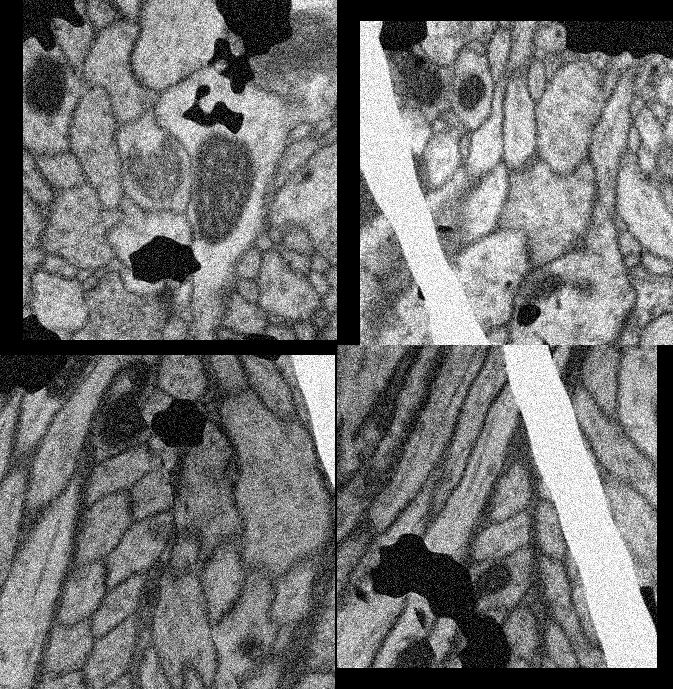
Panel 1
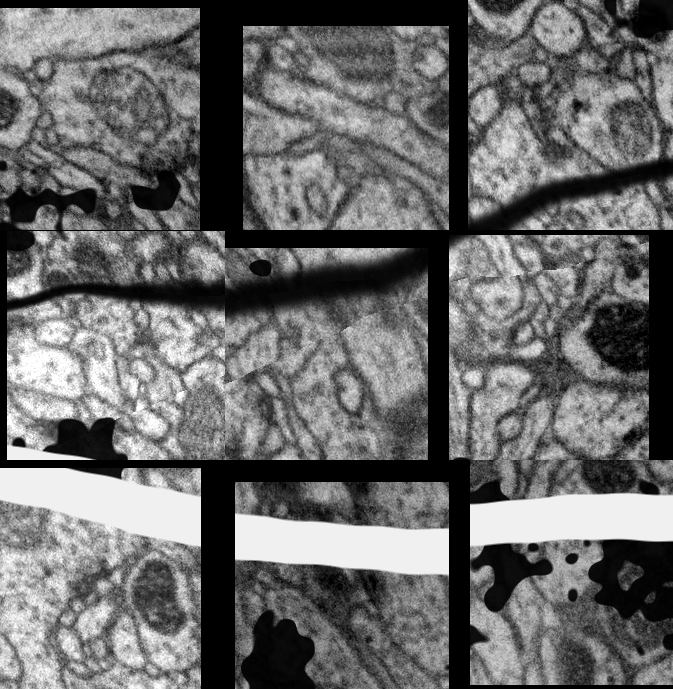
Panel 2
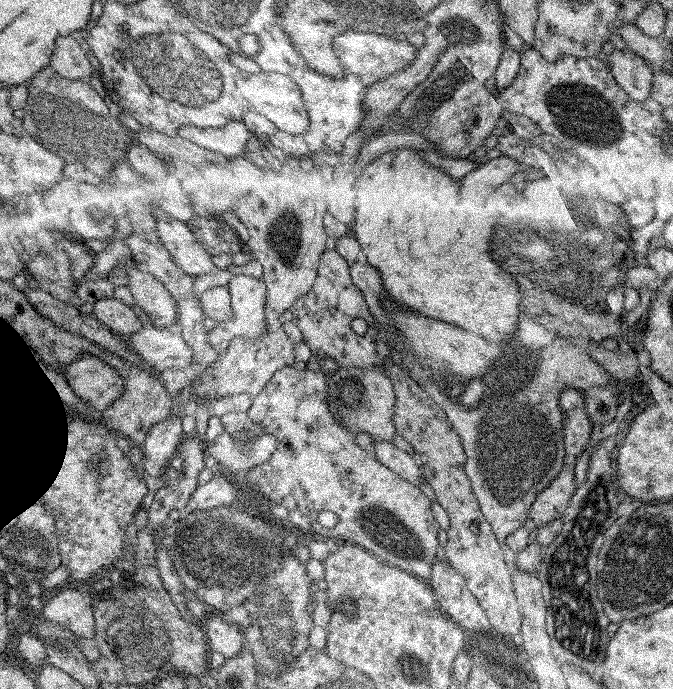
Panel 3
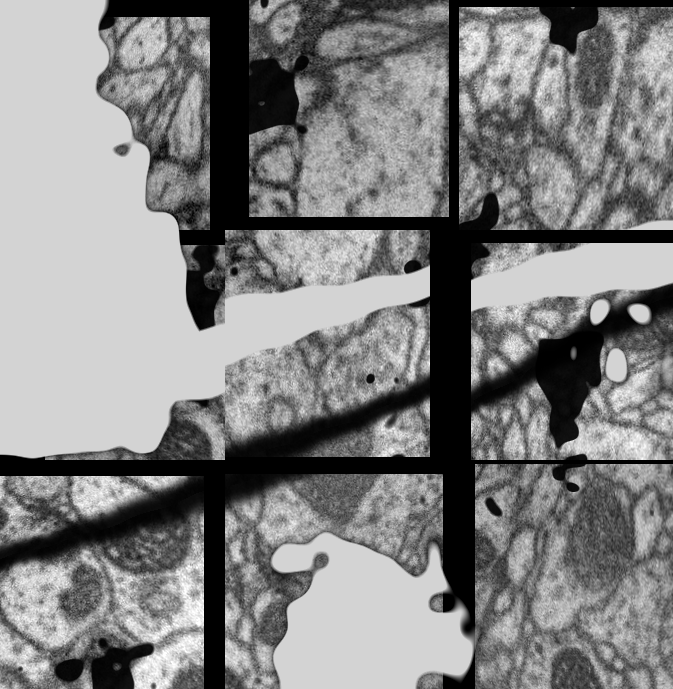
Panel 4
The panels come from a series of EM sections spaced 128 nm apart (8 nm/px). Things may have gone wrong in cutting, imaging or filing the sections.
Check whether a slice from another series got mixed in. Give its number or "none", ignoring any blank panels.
1

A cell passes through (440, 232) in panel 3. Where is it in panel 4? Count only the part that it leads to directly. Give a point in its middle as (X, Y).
(372, 178)

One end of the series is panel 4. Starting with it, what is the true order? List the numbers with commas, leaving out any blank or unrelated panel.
4, 2, 3

